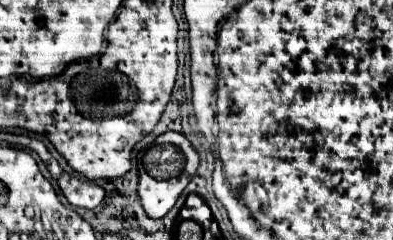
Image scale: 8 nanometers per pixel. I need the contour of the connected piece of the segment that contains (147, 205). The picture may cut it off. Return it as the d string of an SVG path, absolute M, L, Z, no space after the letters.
M141 167L137 195L145 213L151 219L161 219L163 215L167 215L169 209L175 205L179 193L185 189L187 181L189 177L183 177L183 173L171 179L155 179Z

